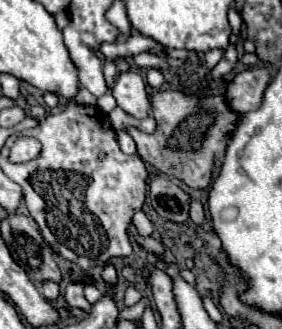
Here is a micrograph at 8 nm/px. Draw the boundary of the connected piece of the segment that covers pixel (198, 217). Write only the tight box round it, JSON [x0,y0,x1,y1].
[189,199,205,225]

